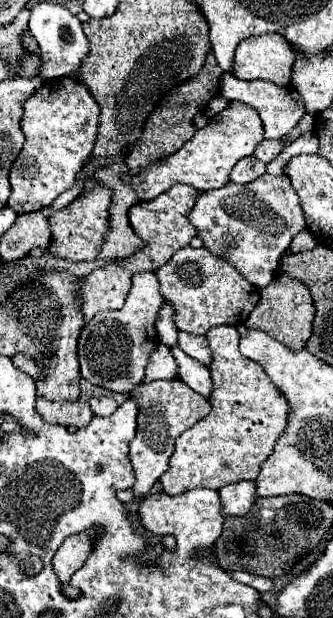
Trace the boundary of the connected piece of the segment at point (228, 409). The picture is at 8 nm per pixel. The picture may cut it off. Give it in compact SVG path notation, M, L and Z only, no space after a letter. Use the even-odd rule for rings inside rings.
M236 326L210 328L206 340L212 352L212 410L176 440L170 468L160 476L162 490L172 496L194 488L220 490L236 480L256 480L260 464L274 452L274 444L288 420L290 406L278 388L270 384L266 372L256 362L238 352Z

